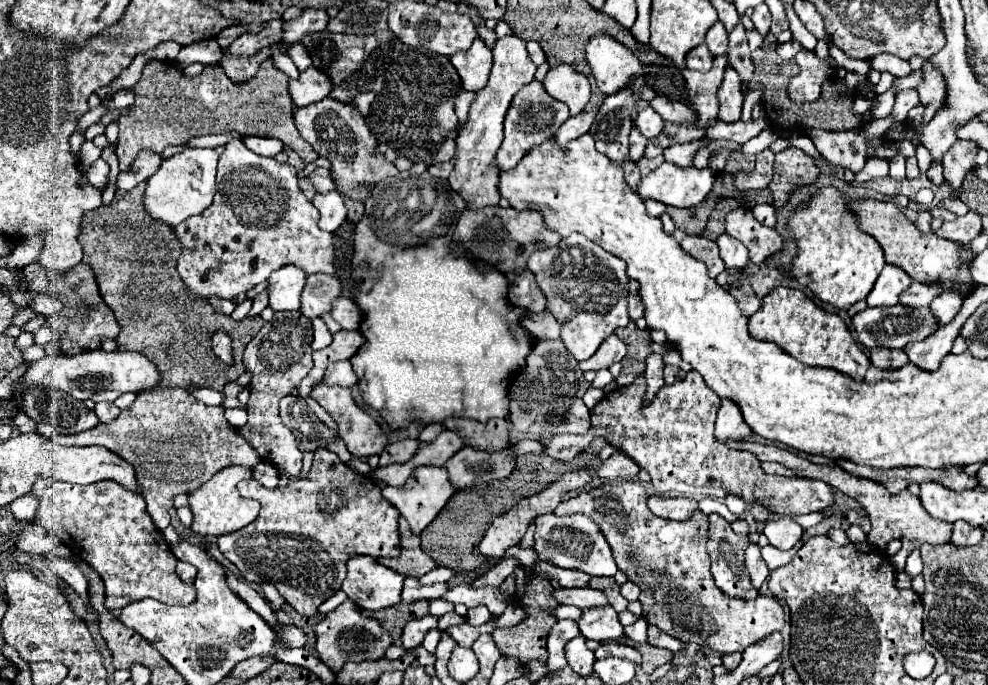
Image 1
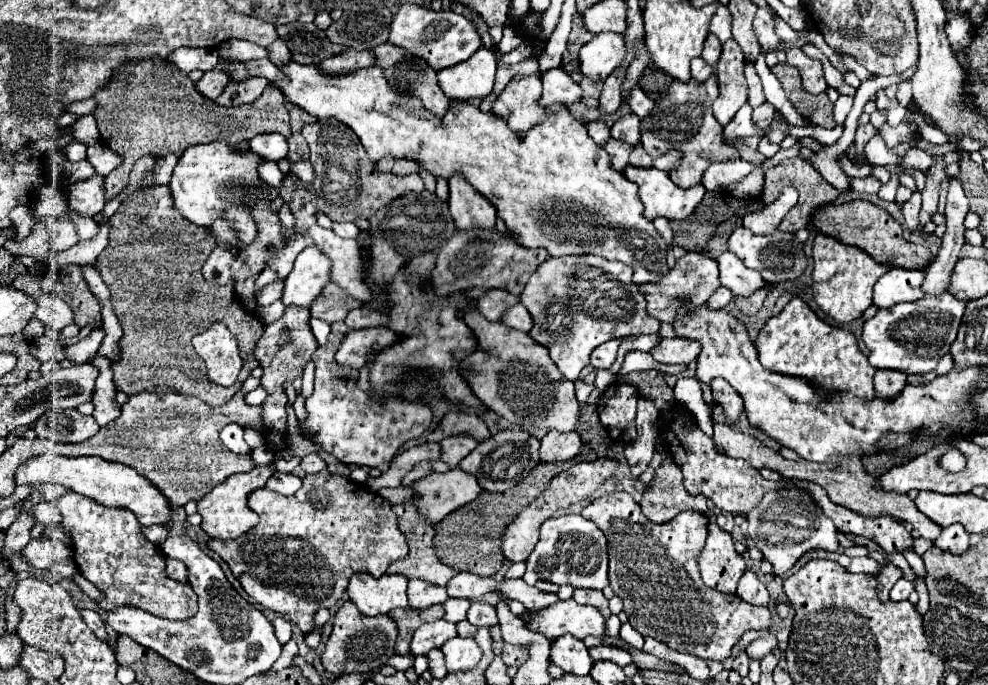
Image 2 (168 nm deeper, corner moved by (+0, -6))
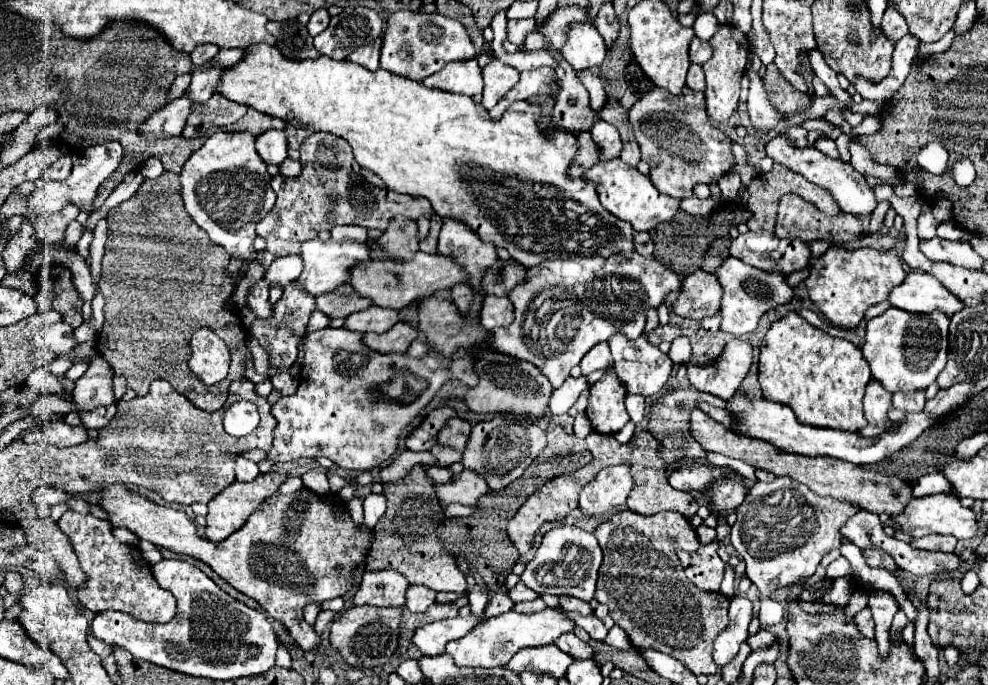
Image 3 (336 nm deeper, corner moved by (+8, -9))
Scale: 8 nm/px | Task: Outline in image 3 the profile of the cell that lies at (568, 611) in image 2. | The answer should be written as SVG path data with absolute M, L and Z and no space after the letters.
M546 607L540 613L514 613L514 611L508 611L504 615L492 617L488 621L476 625L466 637L446 643L444 653L448 653L458 667L502 667L520 649L554 643L560 635L570 633L574 627L576 627L576 623L560 609Z

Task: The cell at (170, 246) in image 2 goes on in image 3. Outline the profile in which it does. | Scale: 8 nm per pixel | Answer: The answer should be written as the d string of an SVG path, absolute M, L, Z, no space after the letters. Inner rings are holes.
M164 171L158 179L146 179L138 193L110 209L108 213L108 241L106 253L102 259L102 279L100 291L106 299L104 305L104 327L96 341L96 351L110 361L116 375L124 375L126 387L136 395L146 395L150 381L156 377L168 379L170 385L188 397L202 411L218 411L224 407L230 383L236 379L244 379L246 361L252 361L252 353L248 349L248 331L242 325L238 313L230 307L232 283L226 267L230 263L230 255L220 245L214 245L202 231L194 227L188 213L184 211L178 187L178 175ZM208 325L214 329L230 347L234 357L232 373L222 381L222 391L208 391L198 377L192 375L186 361L190 357L190 337Z

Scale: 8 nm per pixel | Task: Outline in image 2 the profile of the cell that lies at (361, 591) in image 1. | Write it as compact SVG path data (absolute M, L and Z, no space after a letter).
M354 574L350 578L348 596L366 616L388 614L394 608L408 606L408 578L406 576L380 576L378 580L370 574Z

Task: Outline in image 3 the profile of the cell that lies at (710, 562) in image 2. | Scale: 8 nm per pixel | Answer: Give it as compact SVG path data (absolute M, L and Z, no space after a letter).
M718 539L700 545L698 551L678 551L686 577L702 591L718 591L724 575L724 561L718 555Z

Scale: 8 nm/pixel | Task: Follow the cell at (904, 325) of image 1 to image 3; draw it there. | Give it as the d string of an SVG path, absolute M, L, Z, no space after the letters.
M890 307L880 317L870 319L866 325L862 353L872 367L872 375L878 377L890 393L926 389L932 381L936 381L938 373L946 365L948 325L950 317L938 309L932 313L906 313Z

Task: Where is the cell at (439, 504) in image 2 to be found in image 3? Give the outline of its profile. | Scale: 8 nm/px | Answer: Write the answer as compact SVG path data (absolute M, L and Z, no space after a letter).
M464 469L458 475L452 475L452 479L448 483L434 485L434 493L436 493L444 513L448 509L448 505L452 505L452 503L476 505L478 499L488 491L490 489L488 489L486 481L482 477L478 477L476 473L470 473L468 469Z

